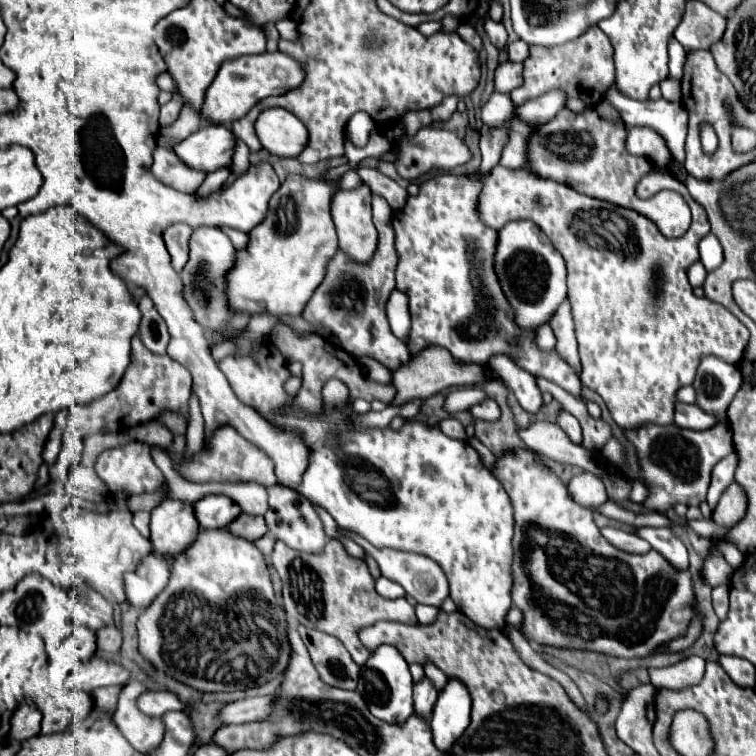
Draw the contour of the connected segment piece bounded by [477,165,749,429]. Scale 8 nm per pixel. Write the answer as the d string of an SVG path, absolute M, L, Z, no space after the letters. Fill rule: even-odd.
M501 165L493 167L489 173L485 173L481 177L483 189L479 193L479 203L477 203L479 219L487 227L499 231L505 223L509 223L513 219L531 219L549 237L553 247L563 255L565 265L567 265L567 287L569 287L567 299L571 303L571 315L573 315L575 333L579 339L579 355L581 355L581 365L583 365L581 383L585 387L597 391L603 397L615 423L625 429L635 429L649 421L657 423L657 425L671 425L675 393L679 387L693 383L703 355L715 355L715 357L723 359L725 363L739 363L743 349L749 341L747 327L733 313L729 313L719 303L713 303L705 297L696 297L693 293L689 279L687 279L687 269L695 261L699 261L699 241L711 231L709 219L707 219L705 209L689 195L687 187L681 181L665 181L663 177L659 177L661 173L671 175L665 169L657 169L657 177L648 173L637 184L636 193L639 198L648 199L661 189L673 189L687 199L693 221L691 221L691 227L687 229L687 233L677 239L663 237L663 233L659 233L657 225L653 225L647 217L643 217L633 210L620 208L619 211L622 211L623 215L619 215L617 205L613 205L609 201L593 199L593 197L577 193L563 183L557 183L551 179L541 179L523 169L509 169L509 167L501 167ZM577 213L593 213L591 217L595 217L595 219L583 221L583 219L579 219ZM601 213L605 213L605 217L613 215L613 221L611 221L613 237L609 237L607 241L619 243L621 252L605 248L605 243L603 243L605 239L597 237L599 233L603 233L603 229L599 229L603 225Z

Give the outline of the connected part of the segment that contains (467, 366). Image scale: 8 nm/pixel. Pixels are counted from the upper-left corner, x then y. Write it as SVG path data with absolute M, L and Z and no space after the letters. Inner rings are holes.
M429 345L425 347L421 353L417 353L413 359L413 363L407 363L403 367L399 367L397 371L393 371L393 385L397 389L395 399L389 403L391 407L399 407L405 401L411 399L427 399L433 397L453 385L479 385L481 381L487 379L487 369L475 363L463 363L463 361L455 361L455 357L447 351L441 349L437 345Z

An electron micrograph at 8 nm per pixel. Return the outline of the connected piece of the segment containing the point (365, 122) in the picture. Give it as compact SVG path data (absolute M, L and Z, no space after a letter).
M357 111L357 113L349 119L349 127L347 127L351 141L353 141L355 145L365 147L367 137L369 137L373 125L375 125L375 123L373 123L373 119L369 117L369 113L365 113L365 111Z

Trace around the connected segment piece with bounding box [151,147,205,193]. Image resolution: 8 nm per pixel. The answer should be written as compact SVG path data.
M165 147L155 149L151 173L155 179L159 179L161 183L181 193L195 193L201 181L205 179L205 173L197 173L189 169L179 161L179 157L171 149L165 149Z

